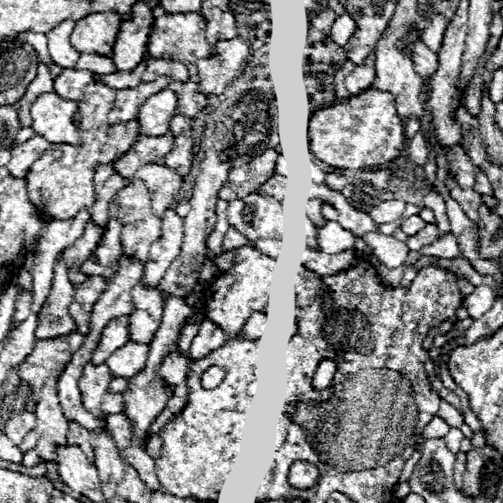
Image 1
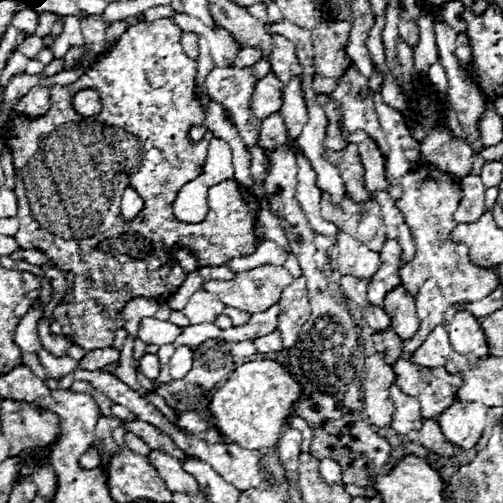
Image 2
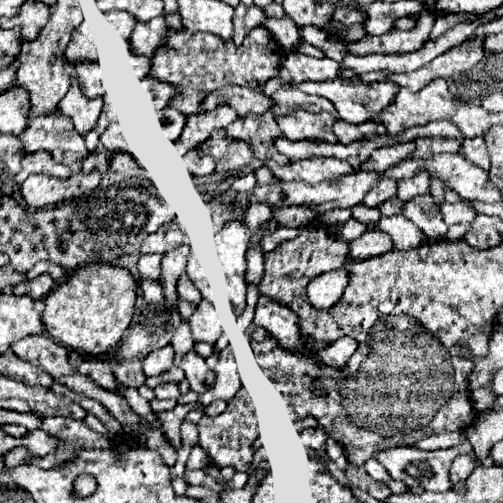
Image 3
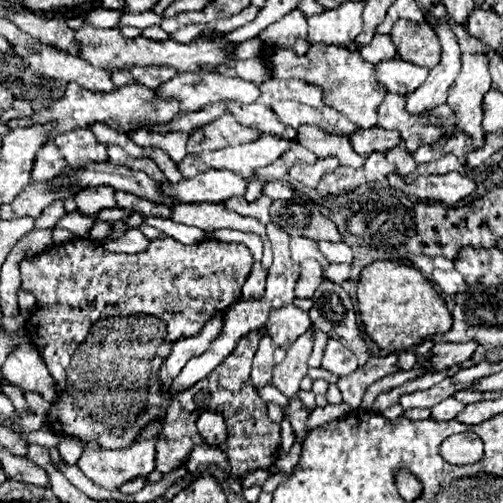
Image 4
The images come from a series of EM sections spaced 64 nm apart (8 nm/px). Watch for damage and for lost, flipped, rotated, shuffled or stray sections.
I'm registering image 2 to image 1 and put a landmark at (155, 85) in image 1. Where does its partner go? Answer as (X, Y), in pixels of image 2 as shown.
(422, 327)

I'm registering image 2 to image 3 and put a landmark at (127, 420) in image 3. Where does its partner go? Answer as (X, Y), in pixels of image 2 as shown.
(134, 409)

